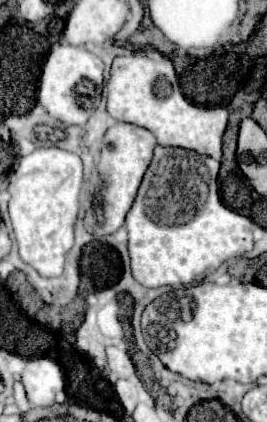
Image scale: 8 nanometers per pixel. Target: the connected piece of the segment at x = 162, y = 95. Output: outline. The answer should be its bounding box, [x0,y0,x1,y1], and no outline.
[108,55,228,159]

